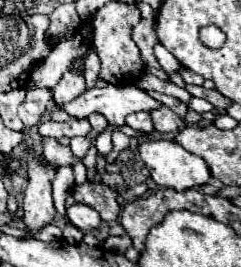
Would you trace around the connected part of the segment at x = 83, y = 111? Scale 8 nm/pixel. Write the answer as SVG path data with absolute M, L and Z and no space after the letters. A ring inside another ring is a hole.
M107 85L103 89L89 89L77 99L63 105L63 109L79 119L89 117L91 113L101 113L107 117L109 125L119 127L123 125L129 113L137 111L153 111L159 109L161 103L155 101L147 91L135 85Z

